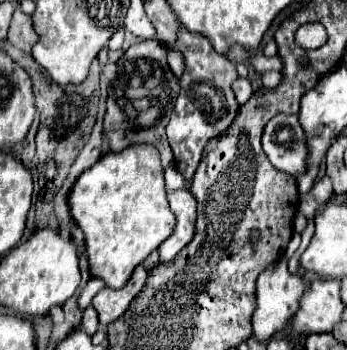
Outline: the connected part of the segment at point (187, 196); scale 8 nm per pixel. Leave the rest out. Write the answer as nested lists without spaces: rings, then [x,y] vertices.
[[[181,188],[181,190],[169,192],[167,196],[169,196],[169,208],[177,218],[177,226],[175,226],[175,232],[171,234],[171,238],[167,238],[159,246],[159,256],[161,256],[163,264],[171,262],[193,240],[195,220],[197,220],[195,198],[189,190]]]

